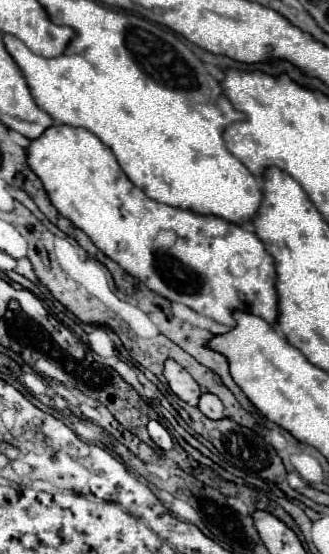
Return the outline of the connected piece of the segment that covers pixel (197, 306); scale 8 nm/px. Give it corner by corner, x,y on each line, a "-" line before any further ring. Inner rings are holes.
53,125
39,139
31,141
27,149
27,161
29,167
43,181
57,211
63,217
71,219
79,229
83,229
107,257
117,261
129,275
137,277
151,291
169,301
183,303
193,311
229,327
235,327
235,311
259,315
269,325
277,323
275,317
279,317
279,297
275,297
275,261
271,261
271,255
267,253
267,249
263,249
263,243
259,241
259,237
255,237
253,231
223,221
219,217
201,217
191,211
183,211
149,199
127,179
111,149
87,129
-
161,231
173,231
177,237
175,243
169,247
157,245
155,235
159,235

